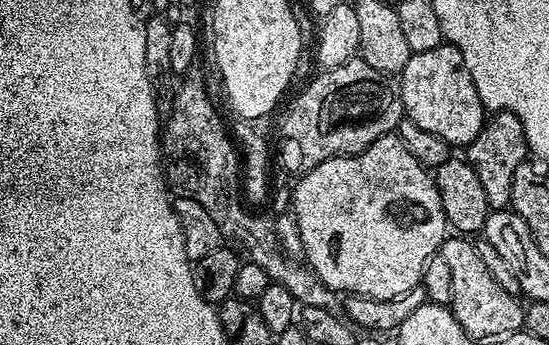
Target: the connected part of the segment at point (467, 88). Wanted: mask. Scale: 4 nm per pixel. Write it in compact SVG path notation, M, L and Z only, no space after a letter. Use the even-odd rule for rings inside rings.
M442 42L435 49L410 54L399 82L401 105L408 119L454 148L468 145L486 121L487 112L479 101L479 93L475 93L475 81L471 81L471 73L467 73L463 57L452 43Z

